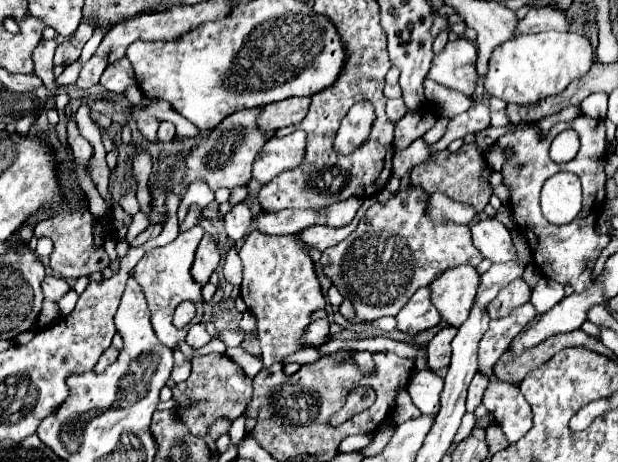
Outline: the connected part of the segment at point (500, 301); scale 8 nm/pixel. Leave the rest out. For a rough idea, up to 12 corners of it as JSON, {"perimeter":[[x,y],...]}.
{"perimeter":[[515,279],[487,305],[491,319],[509,315],[531,299],[531,287]]}

